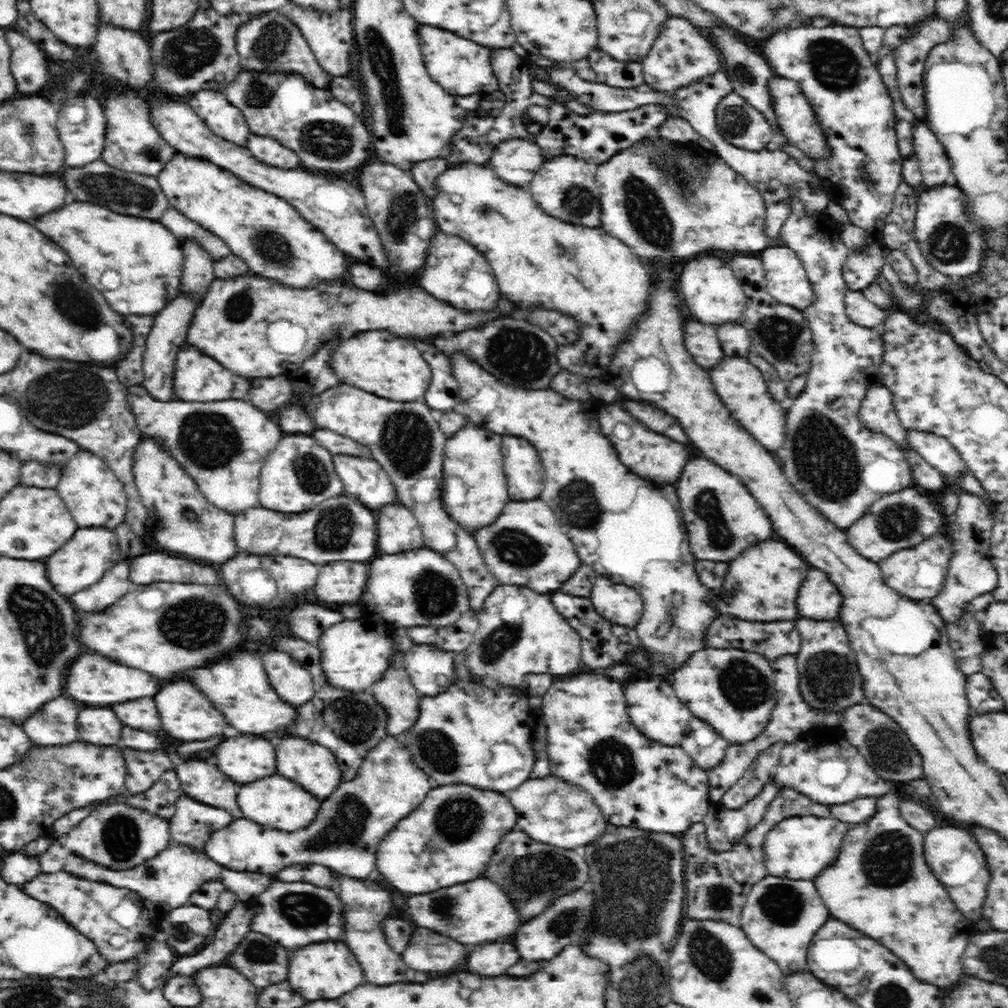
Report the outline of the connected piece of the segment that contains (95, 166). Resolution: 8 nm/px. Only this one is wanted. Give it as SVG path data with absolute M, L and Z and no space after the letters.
M102 160L90 162L88 166L82 166L82 168L68 168L64 172L64 180L68 182L70 192L78 200L96 202L96 204L106 206L118 214L159 221L166 210L171 207L171 202L162 190L156 176L114 170Z

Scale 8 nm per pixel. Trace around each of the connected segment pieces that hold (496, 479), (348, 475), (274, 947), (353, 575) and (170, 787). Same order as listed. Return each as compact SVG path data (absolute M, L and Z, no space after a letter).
M472 423L447 439L442 480L444 508L468 532L492 524L504 504L514 500L509 495L503 469L502 441L502 435L477 428Z
M332 454L343 490L367 507L376 508L397 499L393 482L384 467L374 459Z
M249 932L225 964L239 970L260 990L288 978L288 952L284 947Z
M332 562L320 568L316 594L324 602L358 602L365 591L370 566L364 562Z
M168 772L168 774L162 774L160 781L154 783L149 790L137 794L126 793L122 801L134 807L142 807L152 814L170 818L175 812L176 800L182 794L184 793L178 774Z

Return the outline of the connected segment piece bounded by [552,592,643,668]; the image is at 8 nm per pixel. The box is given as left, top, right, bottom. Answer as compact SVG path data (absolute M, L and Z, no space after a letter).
M554 592L552 600L560 614L563 614L564 618L567 618L568 622L580 633L583 662L590 668L618 666L618 662L624 658L624 652L643 644L635 627L610 622L596 610L594 603L590 602L590 597L580 598L580 596L568 596L564 592Z

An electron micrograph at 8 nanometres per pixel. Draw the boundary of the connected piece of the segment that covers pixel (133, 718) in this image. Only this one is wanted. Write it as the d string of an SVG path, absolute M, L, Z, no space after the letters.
M142 698L142 700L136 700L136 702L116 704L114 710L124 724L128 724L136 730L144 730L144 732L162 730L160 712L158 712L154 698Z

